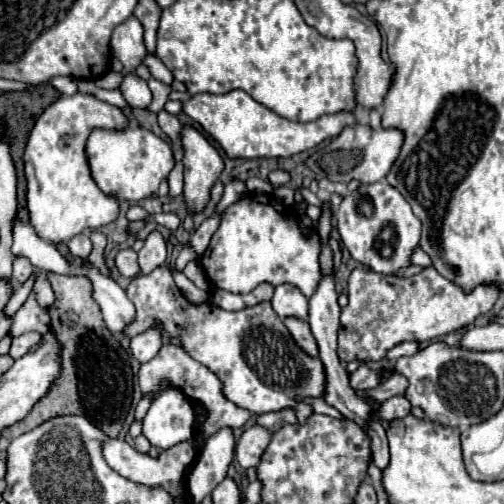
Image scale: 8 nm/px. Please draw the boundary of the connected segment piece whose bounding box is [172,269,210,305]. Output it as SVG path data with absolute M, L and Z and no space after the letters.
M172 269L172 273L174 273L174 281L176 281L178 289L184 293L184 297L186 297L190 303L194 303L194 305L202 305L202 303L206 303L206 301L208 301L208 297L210 297L210 295L208 295L206 291L198 289L192 281L188 281L184 273L176 273L174 269Z

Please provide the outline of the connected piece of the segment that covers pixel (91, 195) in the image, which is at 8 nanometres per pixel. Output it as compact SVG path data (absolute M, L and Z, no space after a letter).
M70 95L54 101L36 121L24 153L24 171L28 179L28 211L30 225L36 233L50 241L68 241L86 229L98 229L116 221L120 213L120 201L114 195L106 195L92 179L86 143L94 129L124 131L128 129L128 117L120 107L98 101L90 95Z

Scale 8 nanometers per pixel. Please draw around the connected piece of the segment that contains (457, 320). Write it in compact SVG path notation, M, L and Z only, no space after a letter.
M434 267L422 269L420 273L412 277L388 277L374 273L370 269L354 269L348 279L348 305L342 309L340 317L340 335L338 335L338 357L342 361L378 361L384 359L386 351L402 341L430 341L436 337L442 337L450 331L458 331L464 325L470 325L476 321L478 315L484 315L492 309L496 299L500 297L502 287L500 283L480 283L470 293L466 293L460 285L454 281L442 277Z

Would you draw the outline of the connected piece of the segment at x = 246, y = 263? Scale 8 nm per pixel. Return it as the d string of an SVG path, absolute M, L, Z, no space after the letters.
M248 193L222 213L220 227L200 257L200 267L206 271L212 287L230 293L248 293L260 283L270 283L272 287L290 283L310 299L322 279L320 253L320 235L316 231L306 233L296 215L278 203L274 195Z

